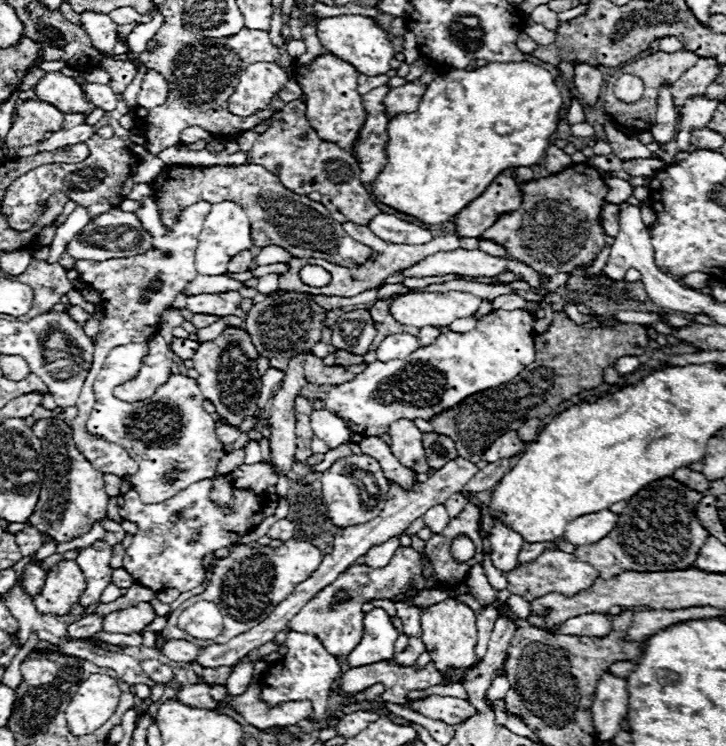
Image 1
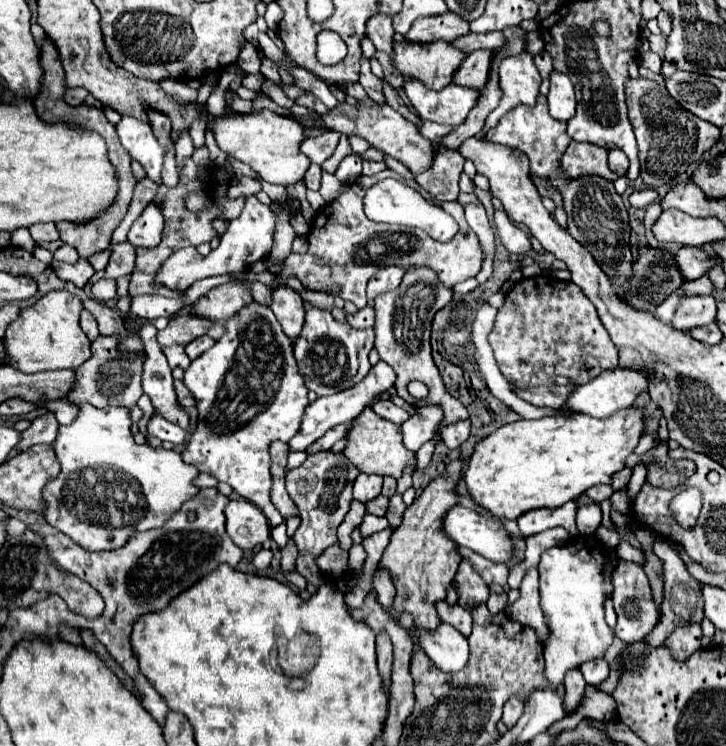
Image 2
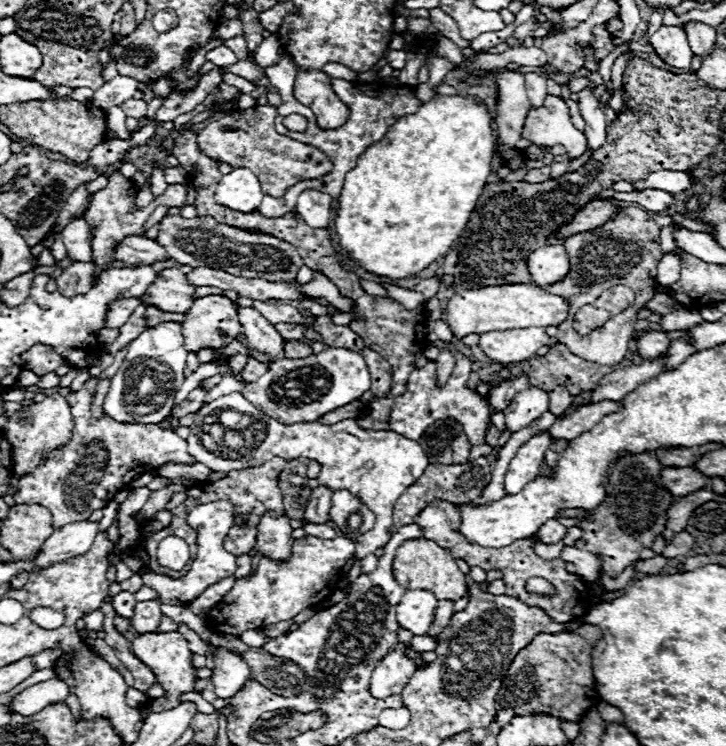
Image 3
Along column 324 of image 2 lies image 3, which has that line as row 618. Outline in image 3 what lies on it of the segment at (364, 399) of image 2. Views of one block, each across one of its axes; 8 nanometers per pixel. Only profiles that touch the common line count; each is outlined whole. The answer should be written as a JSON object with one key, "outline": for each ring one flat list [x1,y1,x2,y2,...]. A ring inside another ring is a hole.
{"outline":[[406,590,396,612,396,620,400,628,410,630,414,636,422,636,428,632,428,626,434,618,434,610,438,600,428,590]]}

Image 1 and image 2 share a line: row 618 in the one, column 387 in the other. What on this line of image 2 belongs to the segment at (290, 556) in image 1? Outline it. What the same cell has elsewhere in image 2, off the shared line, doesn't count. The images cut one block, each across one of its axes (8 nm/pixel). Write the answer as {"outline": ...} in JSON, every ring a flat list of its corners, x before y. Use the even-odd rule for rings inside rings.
{"outline":[[382,170,374,176,360,176,346,192,342,192,334,202,326,204,314,218,314,224,312,224,312,230,308,234,308,252,306,254,290,254,284,262,284,272,280,274,280,278,288,278,288,276,296,276,300,278,300,282,310,288,310,290,320,290,320,292,328,292,332,290,334,294,340,294,340,298,344,300,352,300,358,308,364,308,366,306,366,284,370,280,370,276,376,272,376,268,384,266,384,264,398,264,402,268,408,268,408,266,430,266,432,270,438,272,438,278,448,286,452,288,456,282,464,282,468,278,474,278,480,268,482,268,482,248,480,248,480,242,478,242,478,236,468,228,468,222,464,220,464,208,460,202,444,202,444,210,448,214,454,216,454,220,458,222,460,230,458,234,442,244,442,242,436,242,432,240,424,230,418,230,418,228,408,228,408,226,398,226,398,224,378,224,378,222,372,222,366,218,364,214,364,194,370,186,374,186,378,180,382,178,402,178,400,174,396,174,394,170]]}

